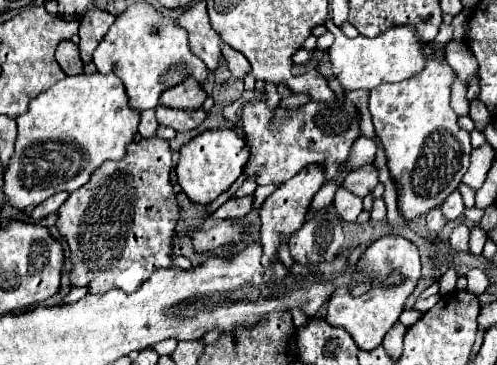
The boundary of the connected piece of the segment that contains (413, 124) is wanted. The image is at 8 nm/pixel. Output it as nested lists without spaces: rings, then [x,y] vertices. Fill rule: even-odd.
[[[428,43],[422,49],[424,55],[424,69],[400,83],[384,83],[370,91],[370,113],[372,113],[372,123],[376,129],[376,135],[380,137],[386,157],[388,157],[388,169],[390,175],[402,185],[402,195],[398,201],[400,213],[412,221],[420,215],[426,215],[432,207],[442,205],[444,199],[458,187],[462,181],[468,165],[470,165],[470,135],[458,125],[458,115],[450,107],[450,93],[452,93],[452,83],[456,79],[454,69],[446,61],[446,45],[442,51],[436,49],[436,43]]]

